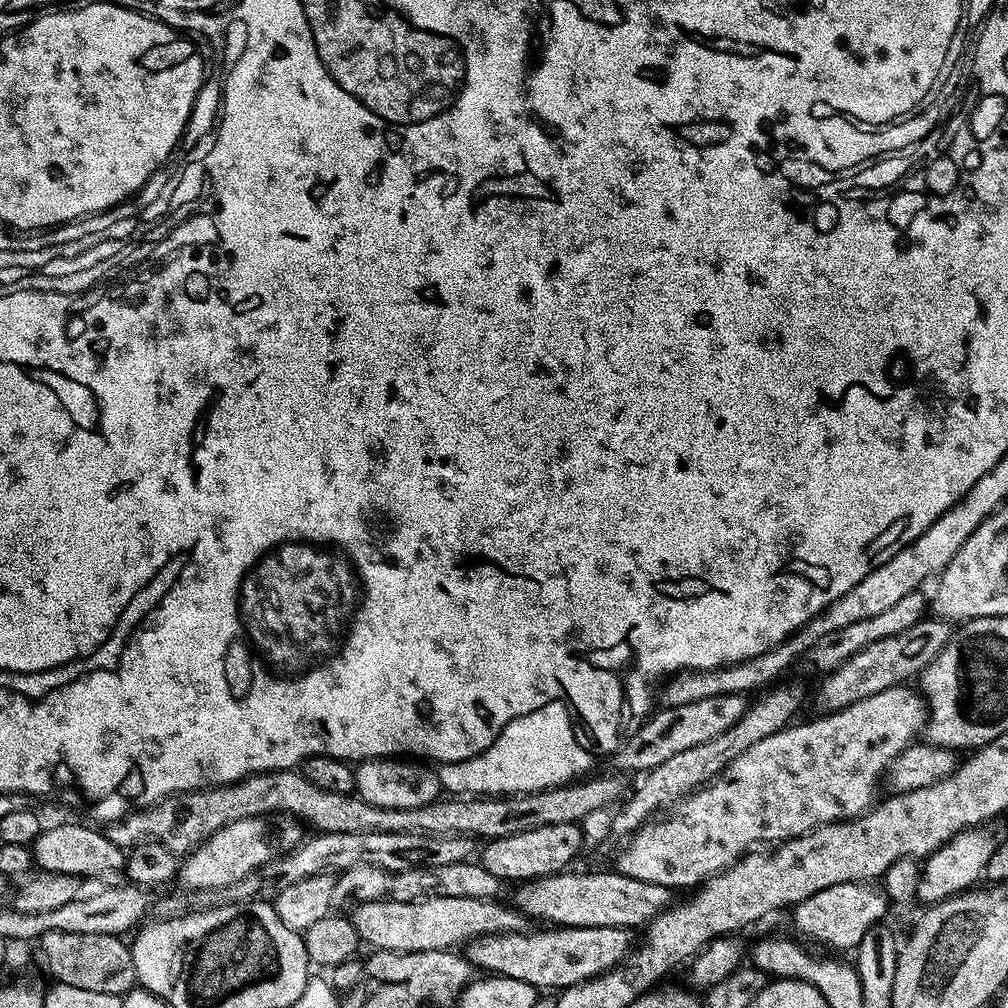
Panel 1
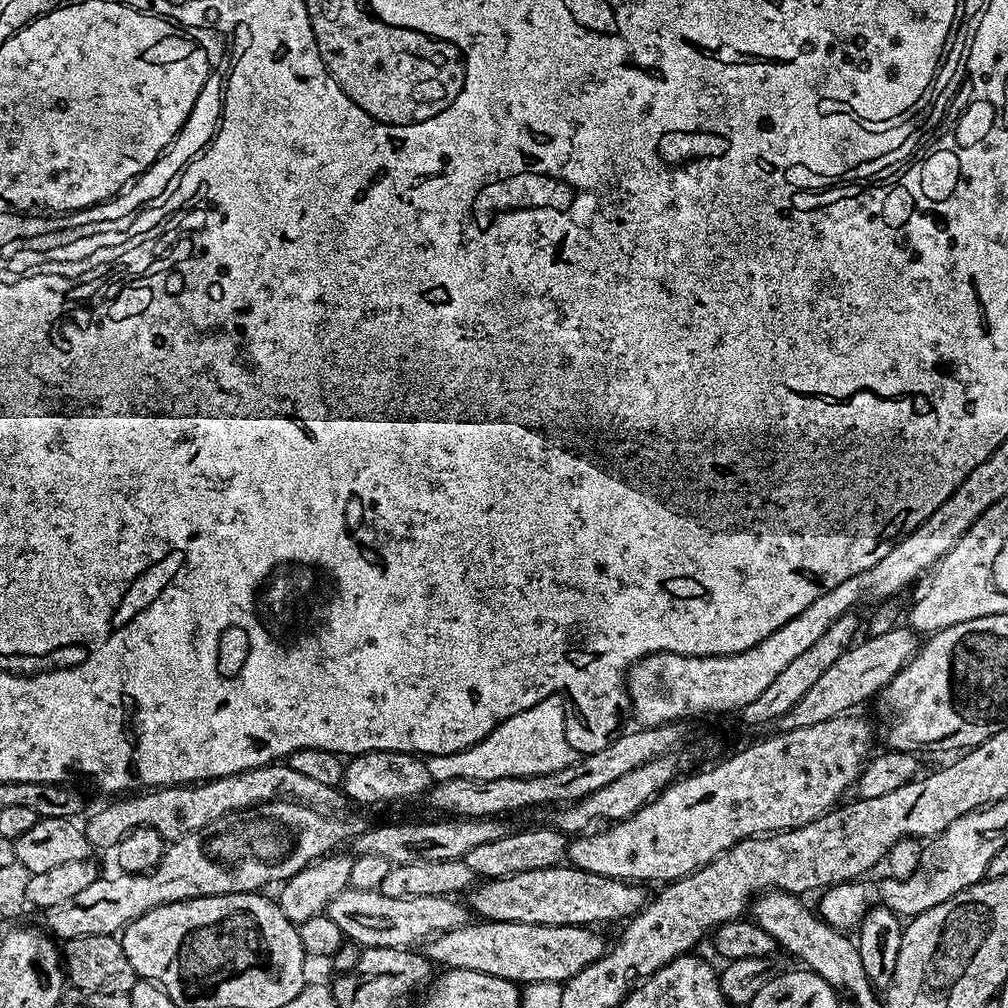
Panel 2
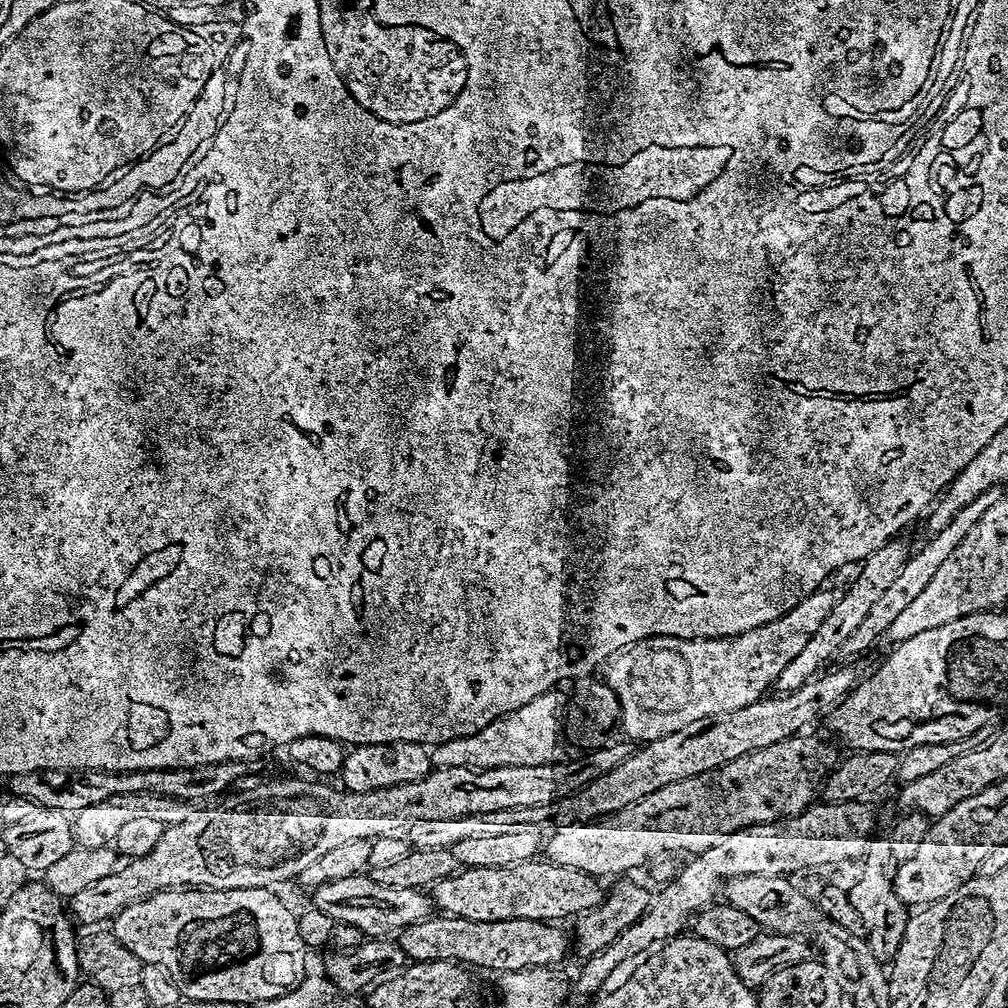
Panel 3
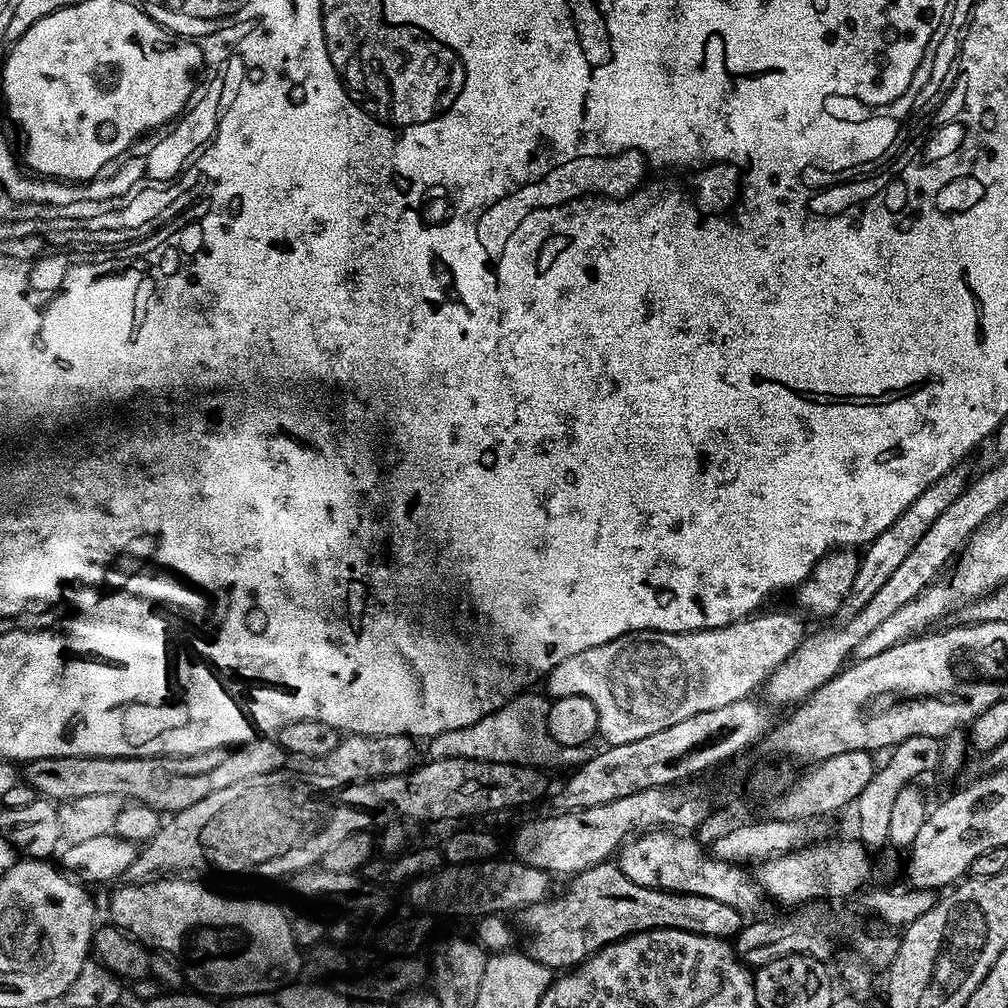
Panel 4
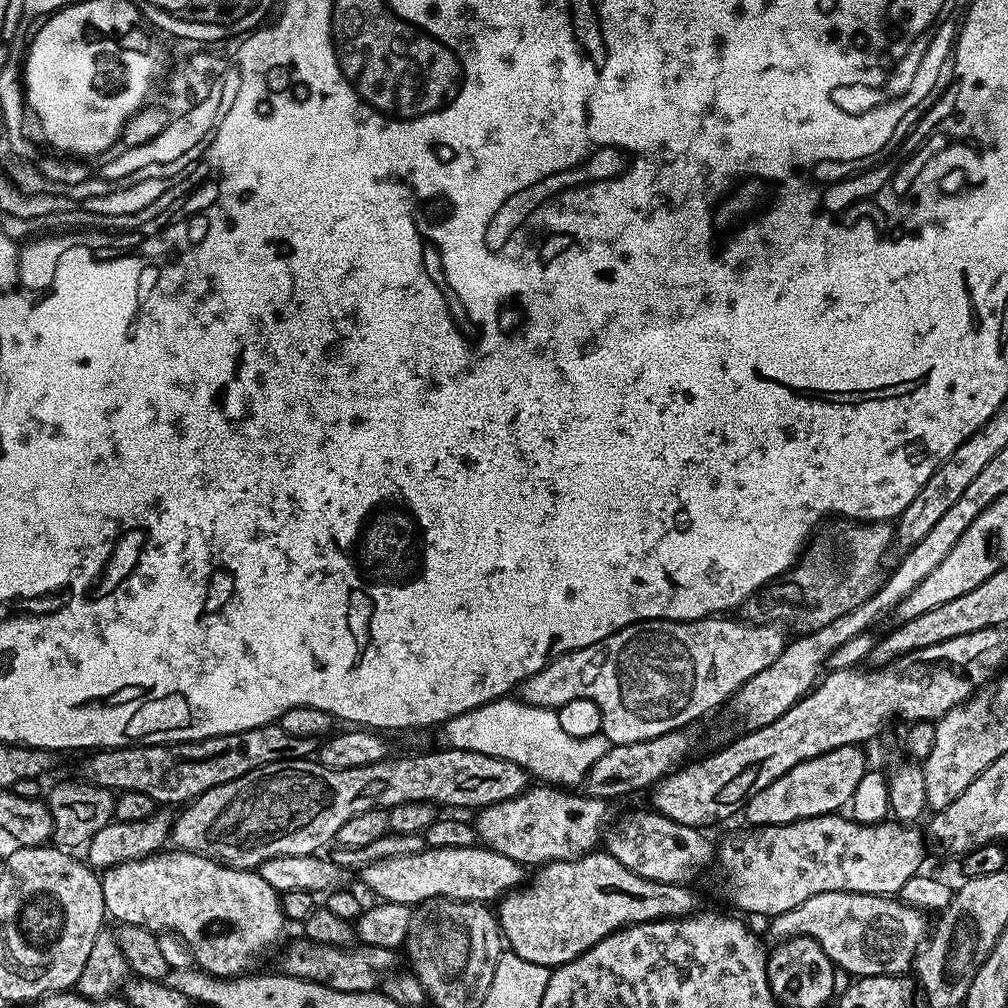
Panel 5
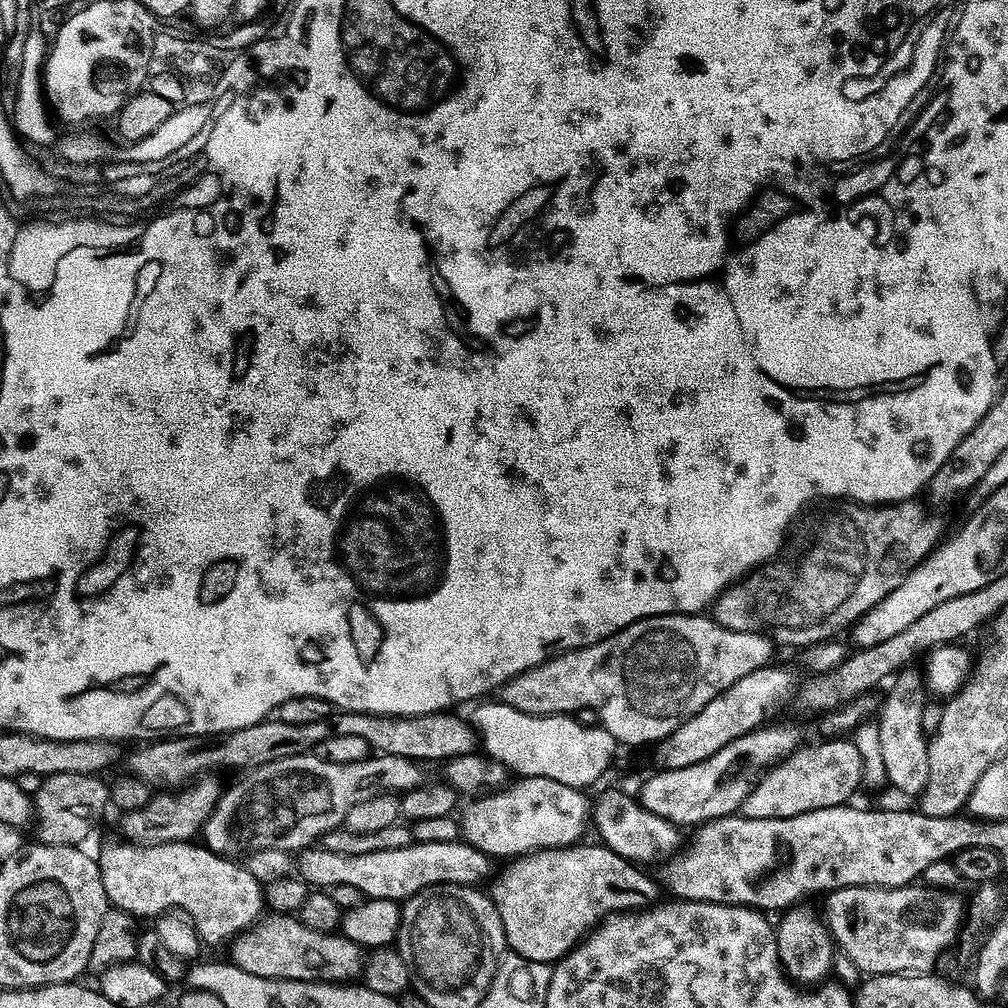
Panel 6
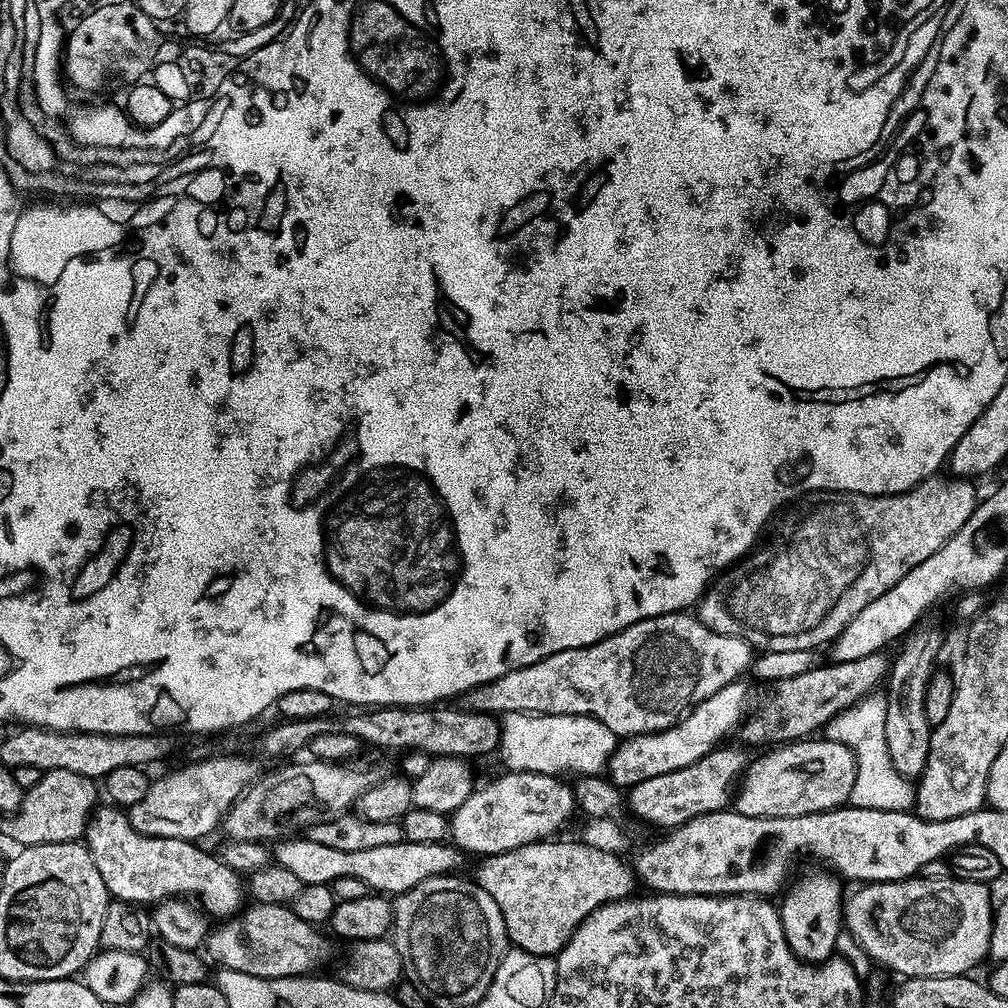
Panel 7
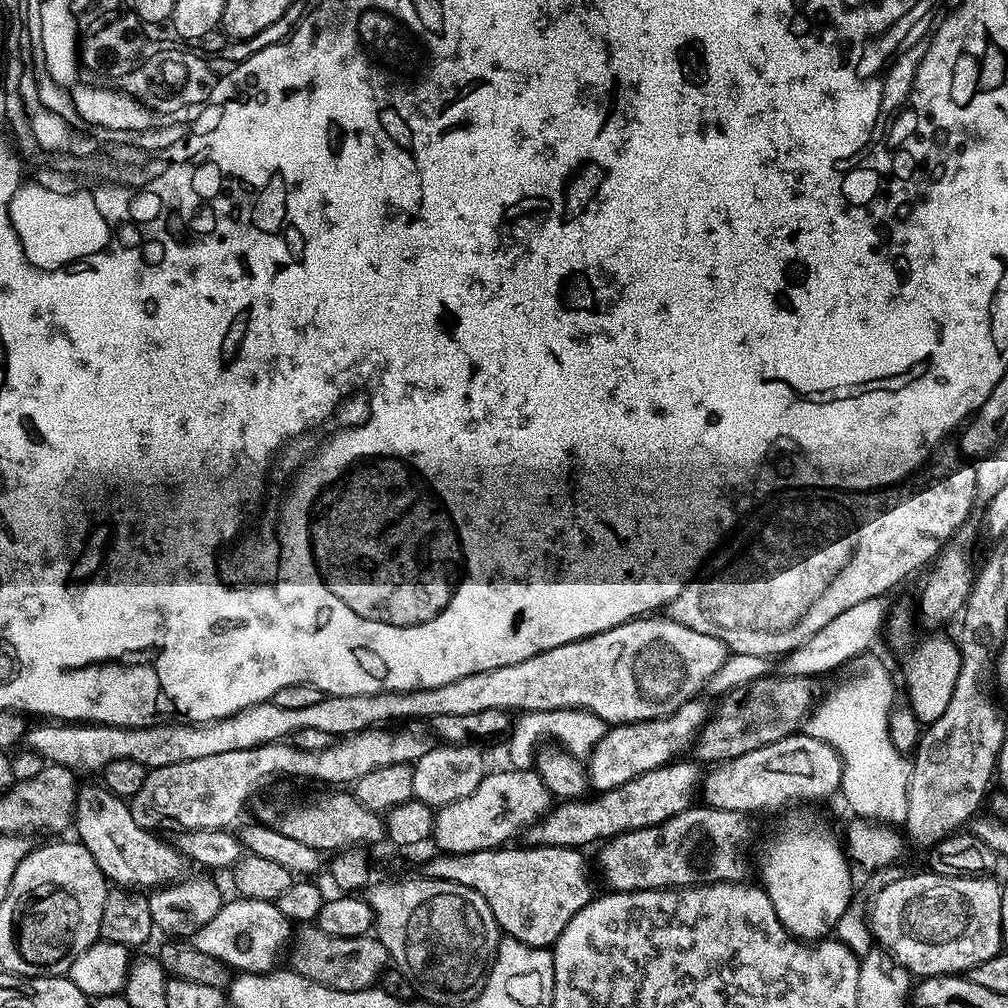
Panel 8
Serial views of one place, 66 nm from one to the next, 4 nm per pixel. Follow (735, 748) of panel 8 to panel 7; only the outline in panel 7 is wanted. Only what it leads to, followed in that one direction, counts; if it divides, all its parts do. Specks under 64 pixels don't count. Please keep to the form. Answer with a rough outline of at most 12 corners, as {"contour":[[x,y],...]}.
{"contour":[[875,652],[775,681],[738,736],[779,746],[811,737],[885,683]]}

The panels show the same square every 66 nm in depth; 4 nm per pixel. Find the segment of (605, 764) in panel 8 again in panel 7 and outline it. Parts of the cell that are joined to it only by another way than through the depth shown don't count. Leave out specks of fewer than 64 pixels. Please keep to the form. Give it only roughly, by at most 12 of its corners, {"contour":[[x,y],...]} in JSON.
{"contour":[[743,679],[666,730],[621,739],[607,779],[630,790],[721,747],[749,711]]}

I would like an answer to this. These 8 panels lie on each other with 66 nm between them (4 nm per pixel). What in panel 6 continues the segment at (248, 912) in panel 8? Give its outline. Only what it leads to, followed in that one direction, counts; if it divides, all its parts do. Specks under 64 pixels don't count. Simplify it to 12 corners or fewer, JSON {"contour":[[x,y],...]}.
{"contour":[[271,915],[231,943],[231,963],[271,980],[344,984],[365,949]]}

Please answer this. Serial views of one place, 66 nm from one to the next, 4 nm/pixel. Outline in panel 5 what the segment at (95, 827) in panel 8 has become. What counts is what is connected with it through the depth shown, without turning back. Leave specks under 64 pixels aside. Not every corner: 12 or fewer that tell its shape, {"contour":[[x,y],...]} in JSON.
{"contour":[[193,852],[107,869],[105,913],[255,973],[286,926],[259,871]]}

